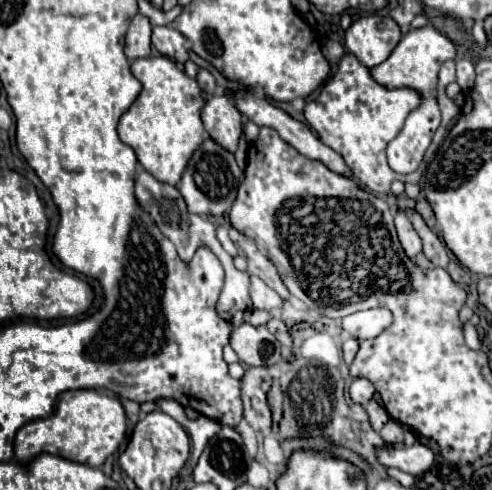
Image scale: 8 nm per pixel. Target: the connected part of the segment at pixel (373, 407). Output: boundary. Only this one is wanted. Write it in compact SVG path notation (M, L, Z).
M374 399L368 403L368 411L366 411L366 413L368 413L370 425L372 425L374 431L380 431L380 429L388 423L388 419L390 419L388 413L384 411L384 407L378 405L378 401L374 401Z

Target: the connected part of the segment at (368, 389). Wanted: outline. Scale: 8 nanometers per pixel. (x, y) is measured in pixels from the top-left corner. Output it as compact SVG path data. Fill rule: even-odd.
M354 379L350 385L350 397L358 405L366 405L374 397L374 387L368 379Z

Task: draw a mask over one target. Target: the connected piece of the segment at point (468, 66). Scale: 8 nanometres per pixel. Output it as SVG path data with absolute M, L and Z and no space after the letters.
M470 59L456 61L456 83L460 85L462 93L468 93L474 85L474 63Z

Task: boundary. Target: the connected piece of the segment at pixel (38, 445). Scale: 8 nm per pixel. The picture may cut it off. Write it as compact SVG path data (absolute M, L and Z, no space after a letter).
M92 389L64 391L50 417L30 421L16 433L14 455L22 463L28 463L40 453L50 453L88 467L102 467L106 457L120 447L124 437L126 413L116 397Z

